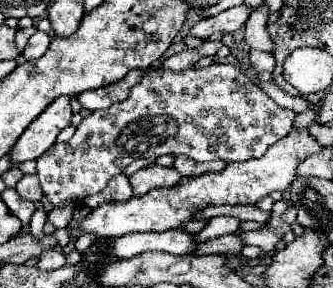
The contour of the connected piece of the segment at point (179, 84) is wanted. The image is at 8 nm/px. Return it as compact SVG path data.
M212 64L208 68L192 68L186 72L170 72L164 68L144 72L140 84L130 90L124 102L112 104L108 110L92 112L76 128L74 136L64 144L54 144L36 160L36 174L50 204L64 202L64 198L84 200L90 194L98 194L106 188L108 180L118 176L130 162L138 158L158 158L164 154L190 156L196 162L224 160L244 162L260 158L264 152L284 138L294 122L294 112L280 108L252 78L248 78L234 64Z

